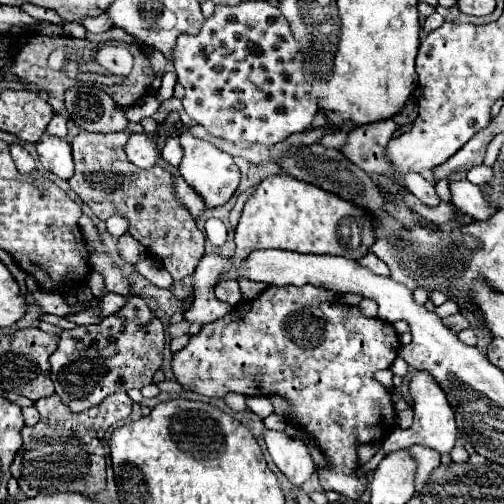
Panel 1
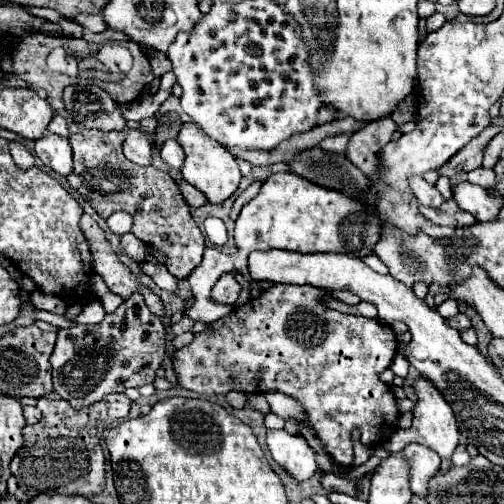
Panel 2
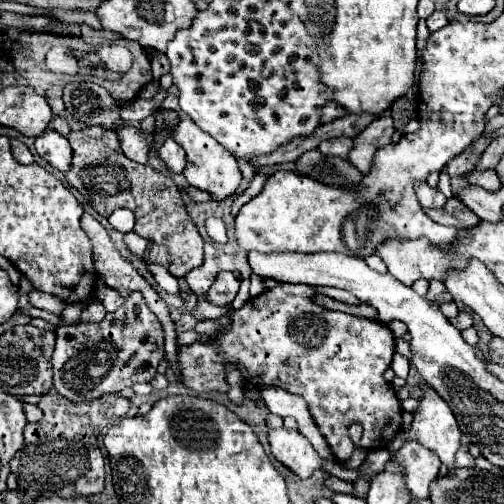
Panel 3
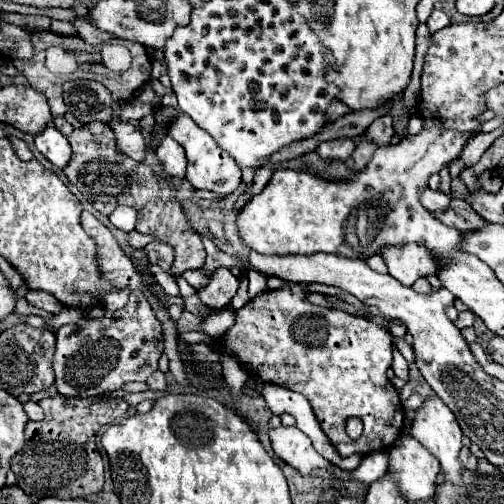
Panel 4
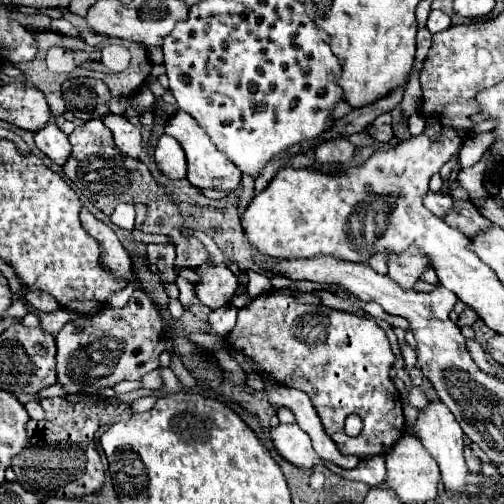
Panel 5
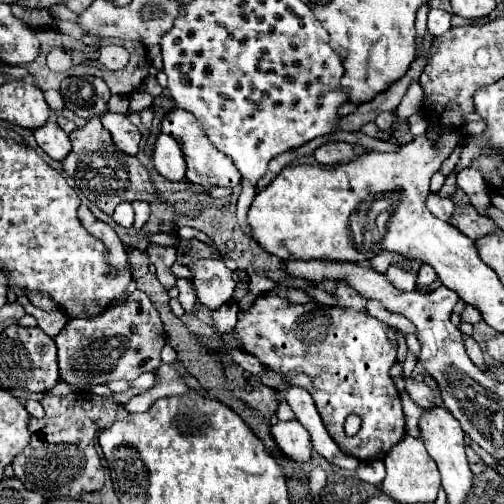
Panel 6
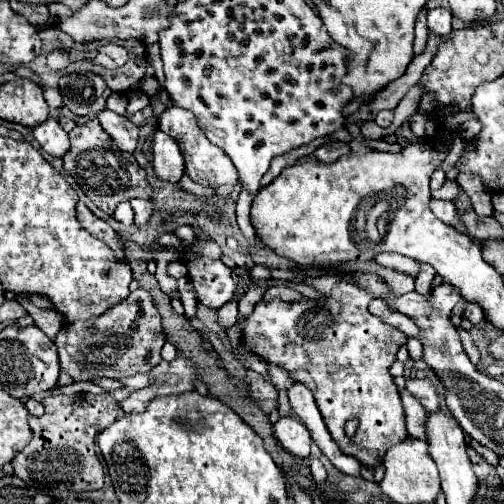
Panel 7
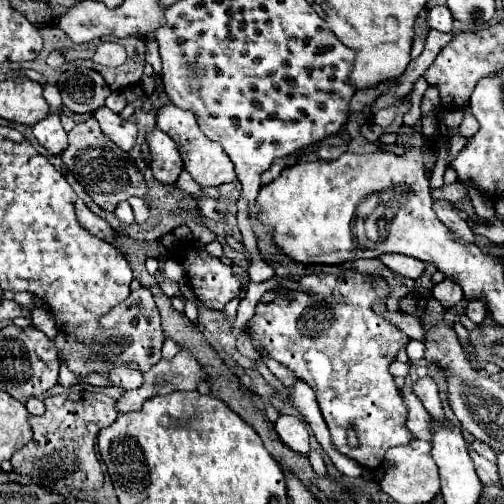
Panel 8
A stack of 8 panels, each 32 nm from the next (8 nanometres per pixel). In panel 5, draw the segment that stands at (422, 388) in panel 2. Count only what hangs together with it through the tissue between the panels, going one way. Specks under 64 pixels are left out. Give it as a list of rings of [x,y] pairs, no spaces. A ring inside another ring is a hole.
[[[430,400],[426,408],[422,408],[418,412],[418,420],[414,424],[414,436],[424,444],[424,448],[438,460],[440,472],[442,472],[442,482],[446,488],[450,488],[456,496],[462,494],[464,486],[466,486],[466,476],[468,476],[468,468],[464,462],[464,432],[460,428],[460,424],[456,422],[454,414],[440,402],[440,400]]]

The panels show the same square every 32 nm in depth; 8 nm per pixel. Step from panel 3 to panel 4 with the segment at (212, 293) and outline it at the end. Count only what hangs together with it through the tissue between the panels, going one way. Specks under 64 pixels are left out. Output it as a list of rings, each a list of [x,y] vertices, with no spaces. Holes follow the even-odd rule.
[[[220,268],[210,276],[210,284],[202,288],[198,296],[204,304],[212,308],[226,308],[232,302],[236,290],[238,290],[238,278],[230,270]]]

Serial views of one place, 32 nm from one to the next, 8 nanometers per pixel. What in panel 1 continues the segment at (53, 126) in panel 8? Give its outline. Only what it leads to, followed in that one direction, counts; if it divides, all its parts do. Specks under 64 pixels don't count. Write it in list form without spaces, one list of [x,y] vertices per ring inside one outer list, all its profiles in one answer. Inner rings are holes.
[[[42,136],[36,148],[38,148],[38,158],[48,172],[56,174],[62,180],[72,178],[74,162],[72,162],[70,144],[66,140],[60,140],[56,136]]]

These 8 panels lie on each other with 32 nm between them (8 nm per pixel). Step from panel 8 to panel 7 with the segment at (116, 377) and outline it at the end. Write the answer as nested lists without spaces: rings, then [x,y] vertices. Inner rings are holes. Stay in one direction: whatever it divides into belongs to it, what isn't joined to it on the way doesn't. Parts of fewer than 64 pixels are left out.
[[[136,374],[132,378],[122,378],[122,382],[126,384],[128,390],[140,390],[140,388],[146,388],[148,382],[150,382],[150,376],[146,374]]]

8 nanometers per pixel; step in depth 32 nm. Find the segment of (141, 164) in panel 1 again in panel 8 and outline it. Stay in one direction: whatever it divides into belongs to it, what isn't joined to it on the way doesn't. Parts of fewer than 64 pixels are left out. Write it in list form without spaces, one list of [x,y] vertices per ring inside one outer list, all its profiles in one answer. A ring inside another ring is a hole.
[[[106,106],[100,108],[94,118],[100,122],[100,128],[104,130],[104,134],[122,150],[130,152],[136,144],[136,134],[138,128],[136,124],[132,124],[130,120],[122,120],[118,114],[114,114],[112,110],[108,110]]]

